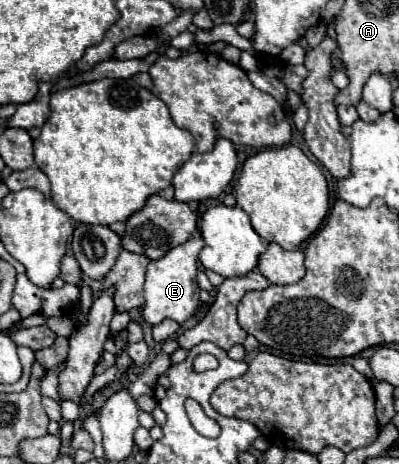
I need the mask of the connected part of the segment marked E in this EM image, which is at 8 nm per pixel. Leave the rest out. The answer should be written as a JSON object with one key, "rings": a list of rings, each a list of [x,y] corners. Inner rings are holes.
{"rings":[[[194,234],[188,242],[172,248],[166,256],[160,260],[152,260],[148,264],[146,272],[146,284],[144,284],[144,298],[146,304],[142,308],[142,318],[146,324],[156,326],[164,318],[172,318],[178,324],[184,324],[200,306],[199,289],[196,284],[196,272],[198,272],[198,254],[204,246],[204,240],[200,234]]]}

